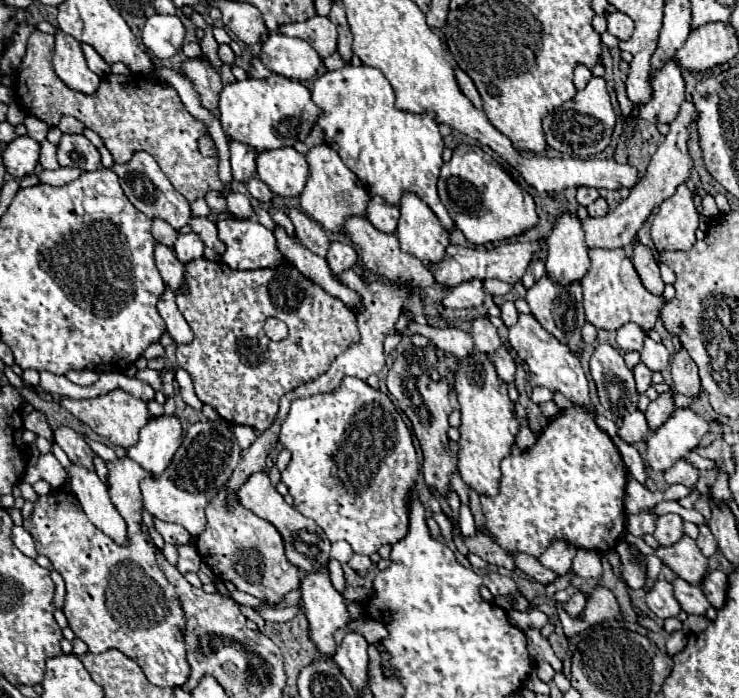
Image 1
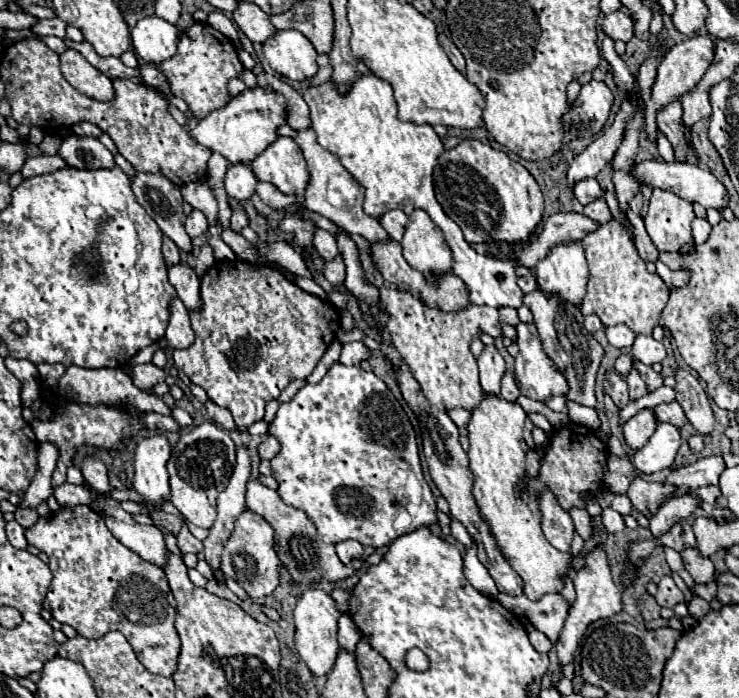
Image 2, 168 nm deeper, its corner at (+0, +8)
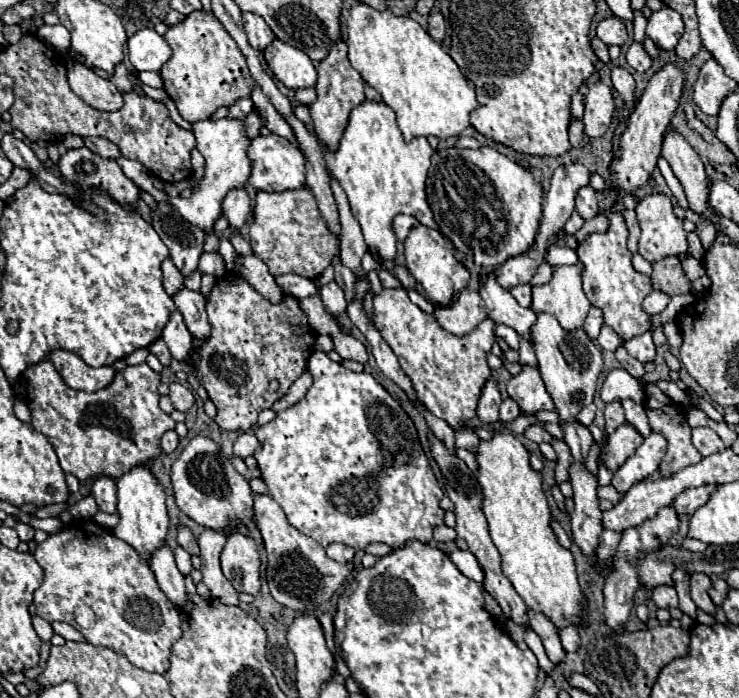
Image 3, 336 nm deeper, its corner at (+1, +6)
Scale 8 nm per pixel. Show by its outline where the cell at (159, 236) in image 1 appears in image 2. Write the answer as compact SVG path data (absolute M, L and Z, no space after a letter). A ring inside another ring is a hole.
M163 236L163 258L167 264L177 264L179 262L179 248L177 244L173 244L173 240L169 240L167 236Z

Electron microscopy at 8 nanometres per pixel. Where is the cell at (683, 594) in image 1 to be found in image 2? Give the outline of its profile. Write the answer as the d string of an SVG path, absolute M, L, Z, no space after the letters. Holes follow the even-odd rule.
M715 581L707 582L707 584L695 584L689 590L691 590L693 596L701 596L707 602L711 602L717 596L717 584L715 584Z

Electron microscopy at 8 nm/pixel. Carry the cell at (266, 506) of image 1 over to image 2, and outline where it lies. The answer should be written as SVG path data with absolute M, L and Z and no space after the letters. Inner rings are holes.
M249 480L247 482L247 508L257 512L259 516L263 516L275 530L275 550L279 560L283 562L283 566L291 572L295 582L319 582L319 580L341 580L353 574L351 568L343 566L341 560L335 554L335 546L333 544L325 544L315 528L315 524L309 520L309 516L299 510L293 508L289 504L285 504L281 500L281 496L277 494L277 490L267 488L265 484L261 484L259 480Z

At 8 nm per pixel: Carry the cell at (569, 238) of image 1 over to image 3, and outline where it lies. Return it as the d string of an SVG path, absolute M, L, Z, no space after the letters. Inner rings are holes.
M556 266L548 284L532 288L532 306L536 314L552 314L566 330L578 330L592 304L582 290L582 266Z

